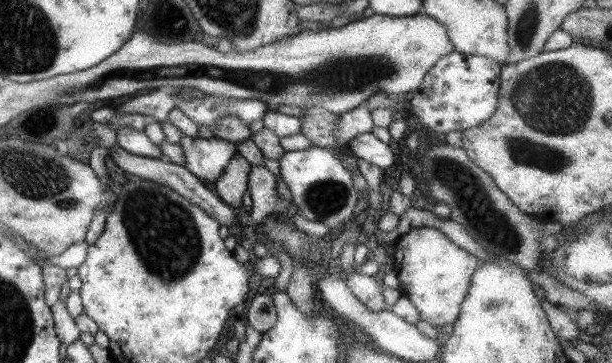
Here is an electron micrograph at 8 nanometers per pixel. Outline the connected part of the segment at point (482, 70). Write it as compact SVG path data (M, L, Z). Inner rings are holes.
M456 51L440 57L428 72L424 73L422 82L412 91L410 108L418 122L436 133L463 131L480 125L497 107L500 88L500 64L486 56L461 55Z

